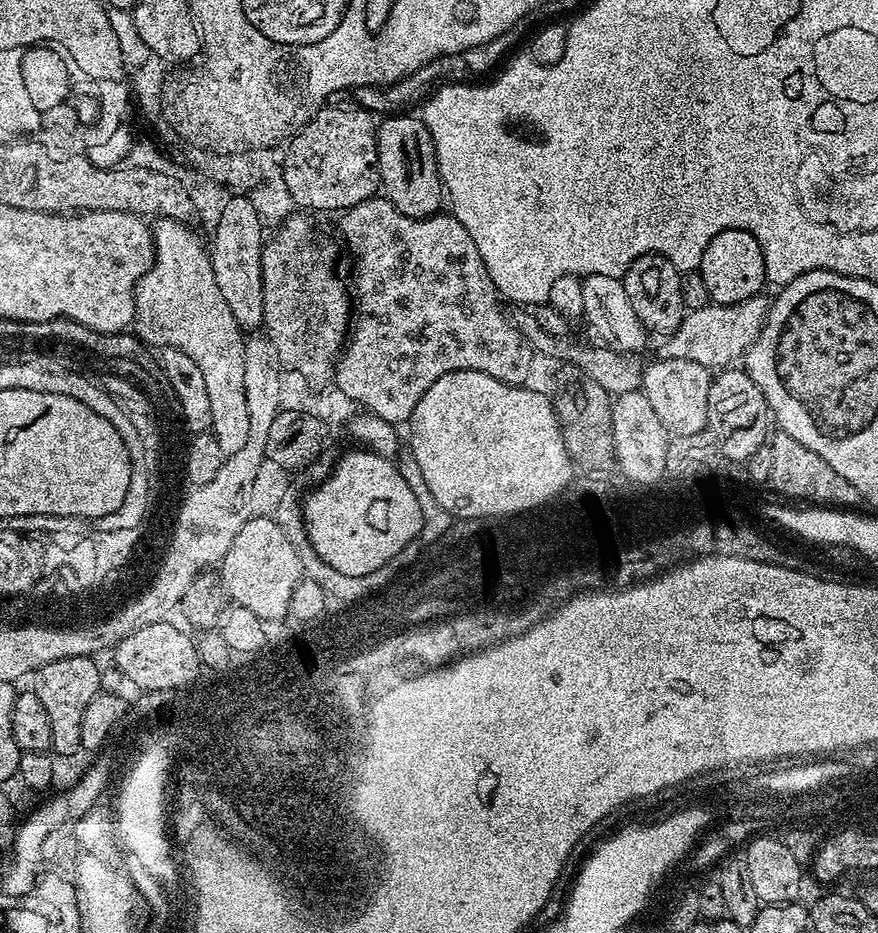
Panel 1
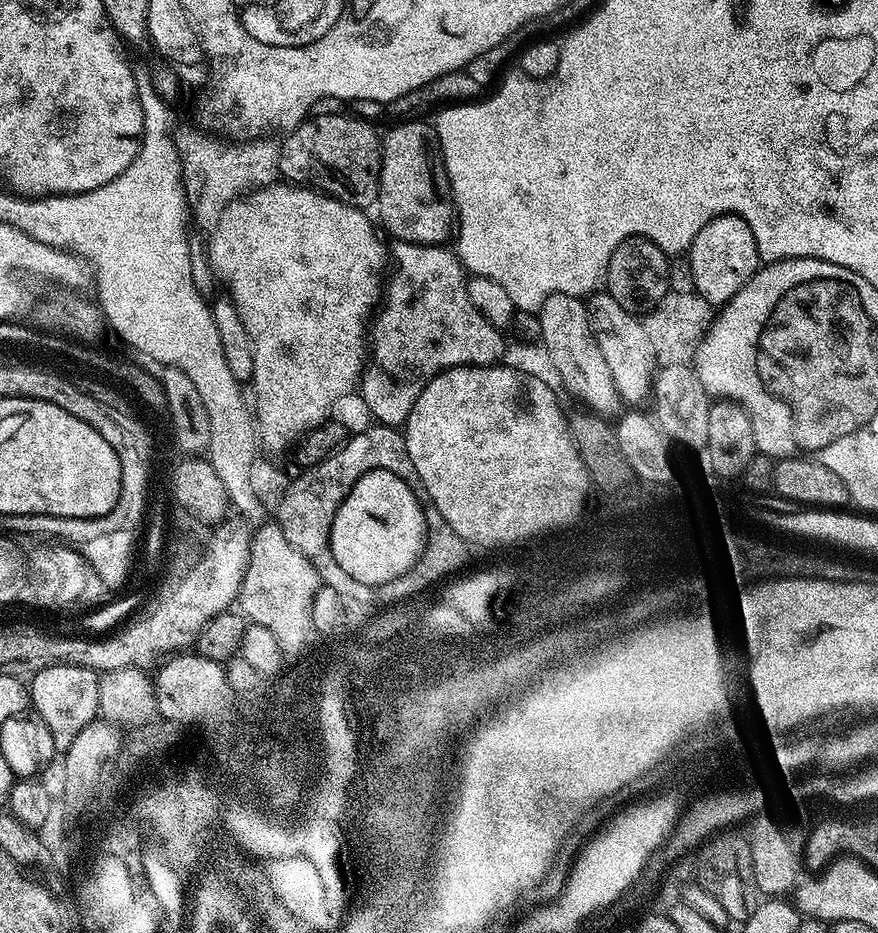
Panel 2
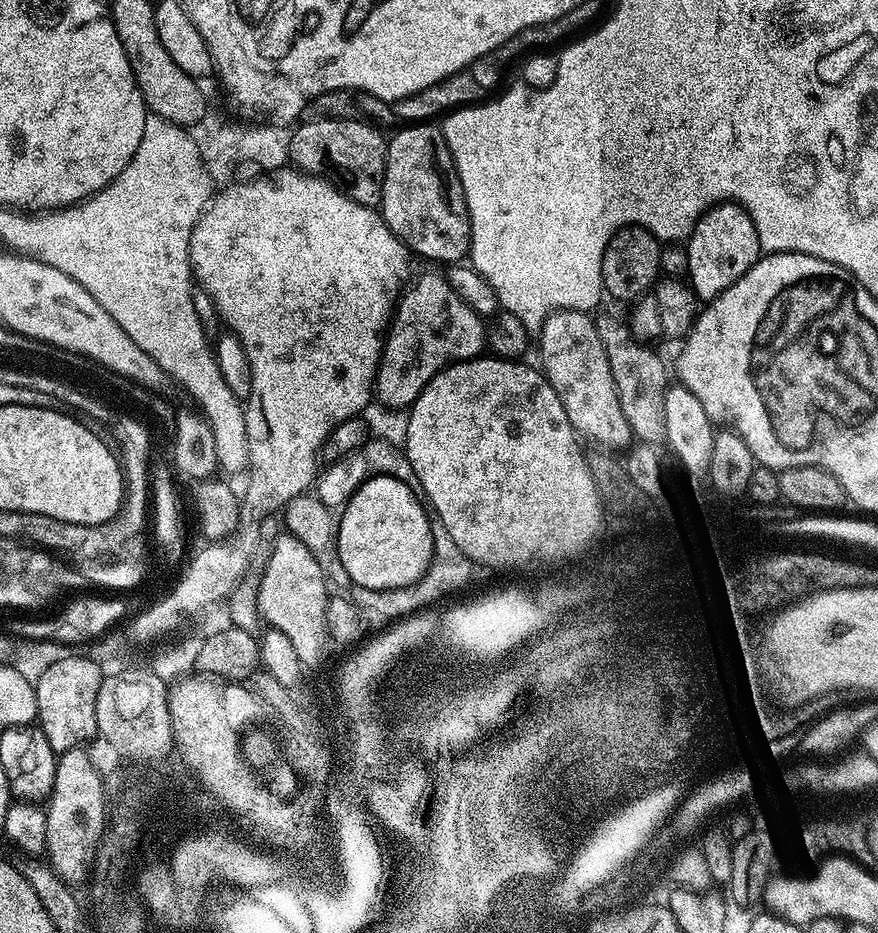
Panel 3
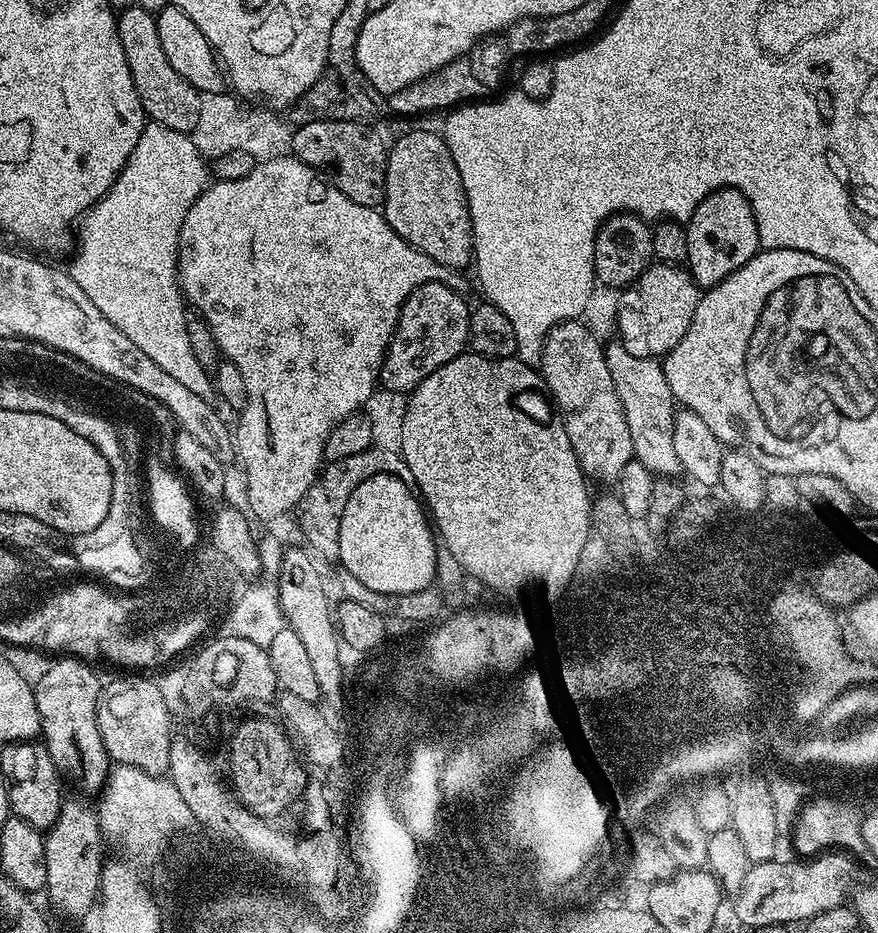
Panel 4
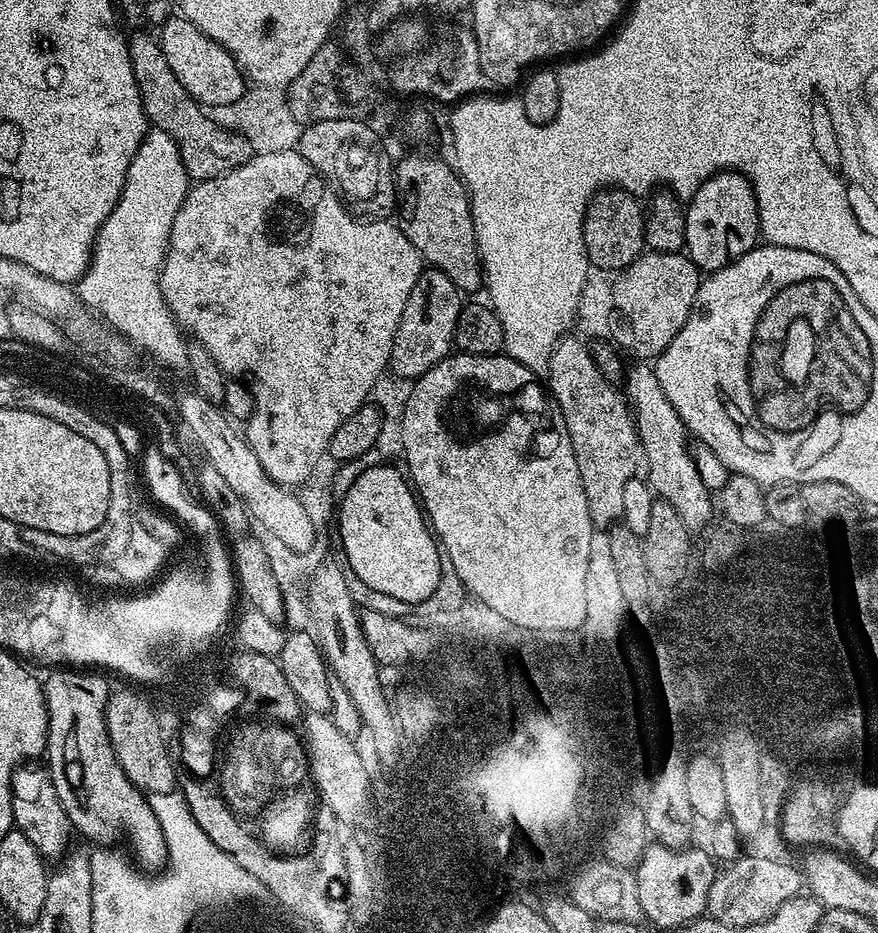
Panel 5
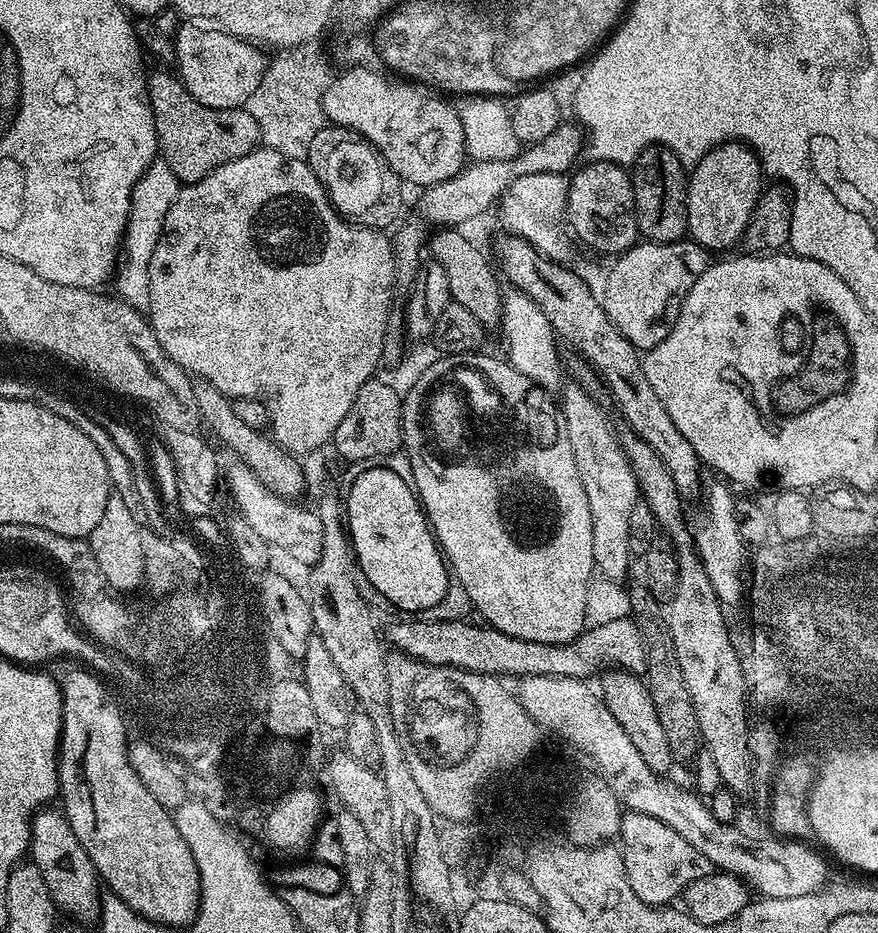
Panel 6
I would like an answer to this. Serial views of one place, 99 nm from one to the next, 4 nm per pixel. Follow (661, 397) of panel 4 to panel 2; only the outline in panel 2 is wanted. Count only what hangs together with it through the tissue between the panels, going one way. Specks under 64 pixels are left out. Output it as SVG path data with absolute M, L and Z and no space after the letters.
M607 290L591 293L586 303L594 342L598 342L598 350L602 350L606 366L610 366L610 378L614 378L621 401L628 406L643 405L640 403L653 395L653 379L658 371L653 343L646 334L643 319L637 313L626 310L626 306L621 306Z

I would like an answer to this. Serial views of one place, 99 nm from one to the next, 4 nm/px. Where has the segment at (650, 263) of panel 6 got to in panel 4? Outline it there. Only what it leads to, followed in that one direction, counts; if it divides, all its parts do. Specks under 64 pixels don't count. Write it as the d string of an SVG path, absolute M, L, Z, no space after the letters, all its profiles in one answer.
M659 262L649 265L629 294L628 302L638 314L640 326L638 332L631 336L631 341L625 343L625 347L630 354L653 358L667 355L670 349L681 341L682 336L689 329L690 322L693 321L697 302L702 295L699 287L692 284L691 273L687 269L679 265Z

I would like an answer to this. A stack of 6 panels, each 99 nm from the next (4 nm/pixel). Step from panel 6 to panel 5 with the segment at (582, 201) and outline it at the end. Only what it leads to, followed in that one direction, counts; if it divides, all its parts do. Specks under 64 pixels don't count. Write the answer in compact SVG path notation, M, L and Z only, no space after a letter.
M605 188L591 200L584 218L585 246L593 268L603 268L611 274L634 263L645 251L645 209L635 195L621 188Z

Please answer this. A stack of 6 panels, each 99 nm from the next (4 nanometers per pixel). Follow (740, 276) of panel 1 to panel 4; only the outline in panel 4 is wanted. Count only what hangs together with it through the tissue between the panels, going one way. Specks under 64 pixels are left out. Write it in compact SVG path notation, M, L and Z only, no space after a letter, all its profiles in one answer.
M720 188L717 192L711 192L702 198L702 202L698 202L698 210L694 210L694 214L686 221L686 268L691 273L691 279L701 289L713 288L746 266L746 262L756 257L761 248L754 210L748 199L736 188Z

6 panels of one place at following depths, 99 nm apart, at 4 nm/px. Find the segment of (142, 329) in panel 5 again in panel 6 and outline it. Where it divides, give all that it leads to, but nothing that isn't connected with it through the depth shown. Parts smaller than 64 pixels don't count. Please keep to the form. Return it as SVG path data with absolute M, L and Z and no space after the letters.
M163 158L152 161L152 165L146 170L146 174L141 178L136 187L132 190L132 205L128 215L128 225L124 231L124 242L122 245L122 255L118 260L118 267L114 273L115 291L119 299L125 300L130 306L141 310L147 309L150 286L148 285L148 271L150 270L150 258L154 254L154 246L164 229L166 214L174 202L174 198L180 193L182 185L166 166Z

